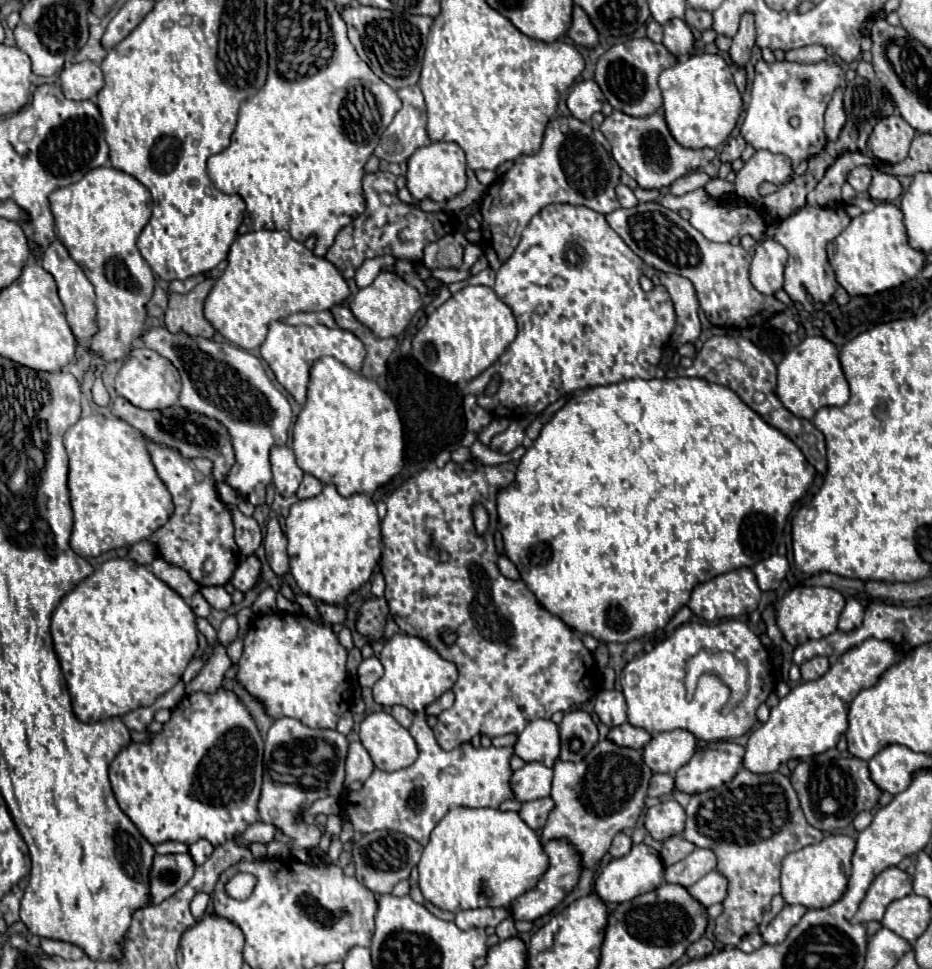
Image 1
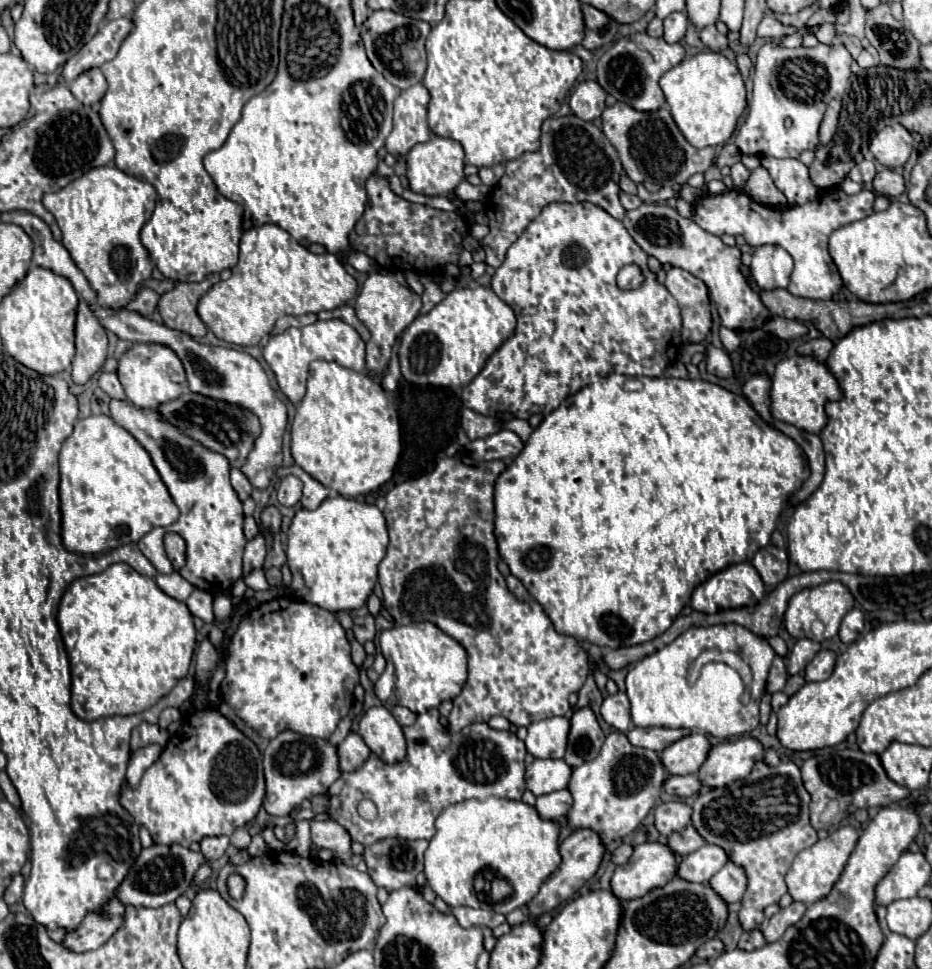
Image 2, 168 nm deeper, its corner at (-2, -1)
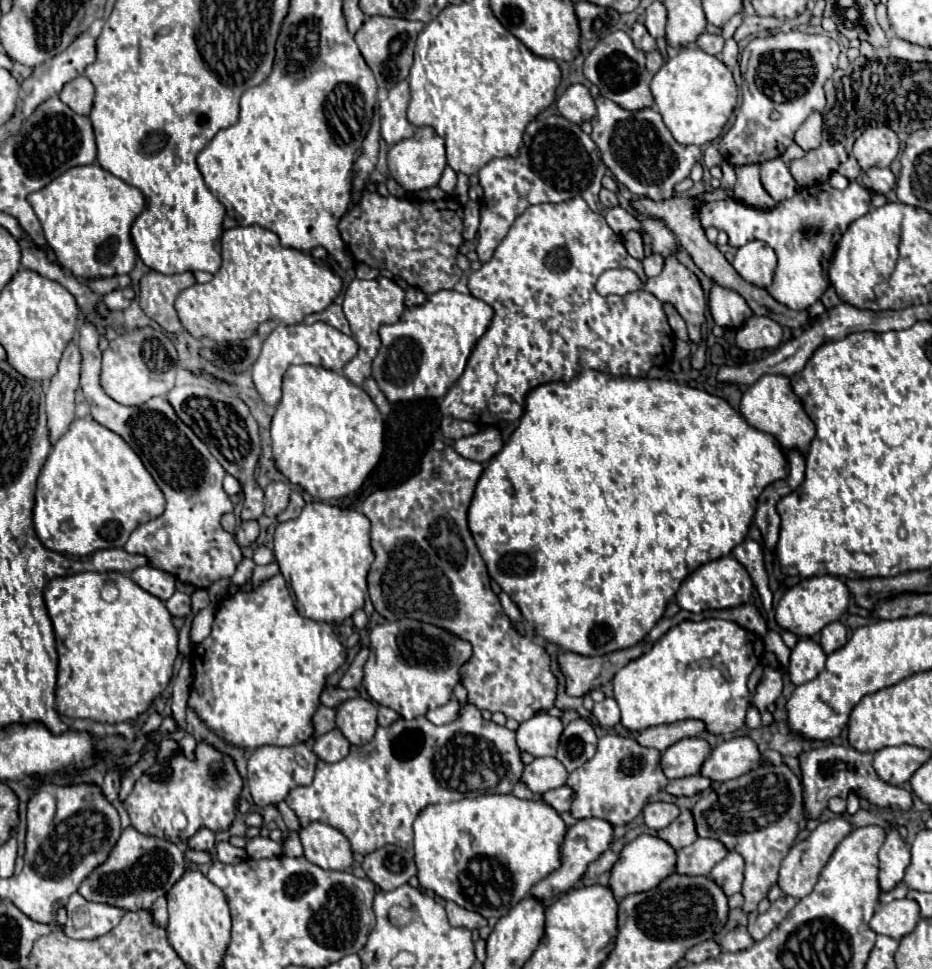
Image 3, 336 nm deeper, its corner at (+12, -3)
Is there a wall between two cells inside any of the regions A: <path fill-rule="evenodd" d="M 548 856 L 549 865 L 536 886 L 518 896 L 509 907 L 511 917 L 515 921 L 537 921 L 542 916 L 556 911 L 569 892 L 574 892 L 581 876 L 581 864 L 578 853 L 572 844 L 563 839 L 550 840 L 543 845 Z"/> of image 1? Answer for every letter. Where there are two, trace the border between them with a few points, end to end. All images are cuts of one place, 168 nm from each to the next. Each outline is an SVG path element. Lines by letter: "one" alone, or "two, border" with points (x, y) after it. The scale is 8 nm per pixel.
A: one

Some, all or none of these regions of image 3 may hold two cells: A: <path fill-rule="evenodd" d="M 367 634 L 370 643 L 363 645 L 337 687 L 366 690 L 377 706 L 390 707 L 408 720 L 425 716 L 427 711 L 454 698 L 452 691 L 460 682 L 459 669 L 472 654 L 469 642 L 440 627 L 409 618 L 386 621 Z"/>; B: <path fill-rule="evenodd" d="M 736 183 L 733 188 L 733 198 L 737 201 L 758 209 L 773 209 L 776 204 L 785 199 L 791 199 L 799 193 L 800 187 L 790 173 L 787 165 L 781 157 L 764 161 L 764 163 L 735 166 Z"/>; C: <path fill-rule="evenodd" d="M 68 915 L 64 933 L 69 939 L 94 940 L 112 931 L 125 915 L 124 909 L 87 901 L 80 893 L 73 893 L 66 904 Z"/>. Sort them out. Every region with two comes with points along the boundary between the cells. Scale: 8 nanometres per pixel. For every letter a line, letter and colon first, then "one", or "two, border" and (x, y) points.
A: two, border (367, 644), (368, 656), (363, 664), (363, 676), (360, 684), (362, 688)
B: two, border (759, 164), (758, 173), (761, 185), (777, 203)
C: one

